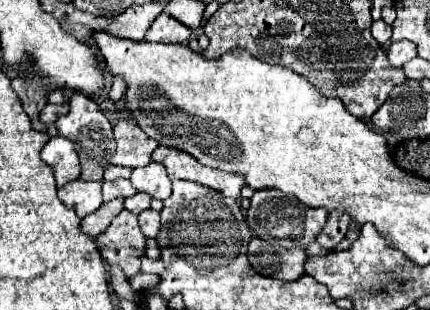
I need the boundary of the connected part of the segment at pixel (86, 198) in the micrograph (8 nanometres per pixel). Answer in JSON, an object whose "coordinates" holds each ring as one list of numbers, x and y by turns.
{"coordinates":[[73,180,59,188,59,198,63,204,73,206,79,218,85,218,87,214,95,212,103,200,101,200,101,182,87,182,87,180]]}

